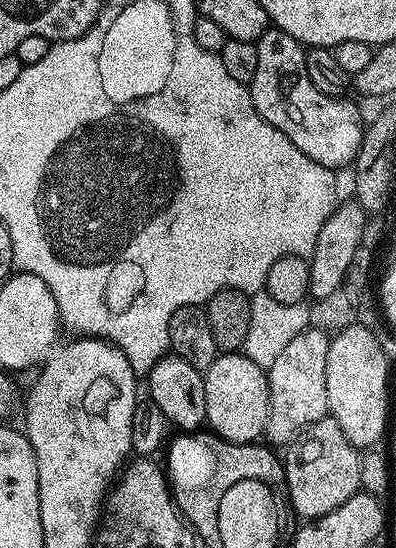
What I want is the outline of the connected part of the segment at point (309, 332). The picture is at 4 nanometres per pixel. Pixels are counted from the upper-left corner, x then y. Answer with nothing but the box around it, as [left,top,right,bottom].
[267,326,329,444]

